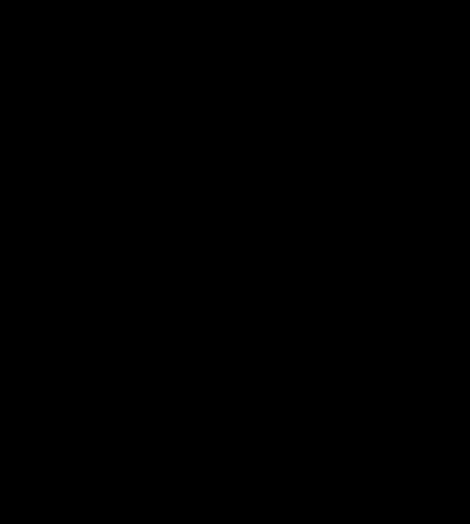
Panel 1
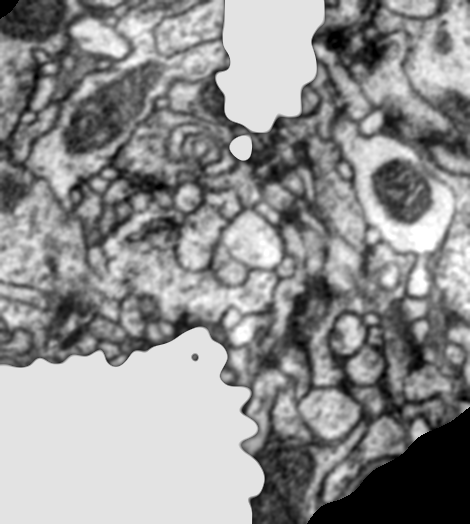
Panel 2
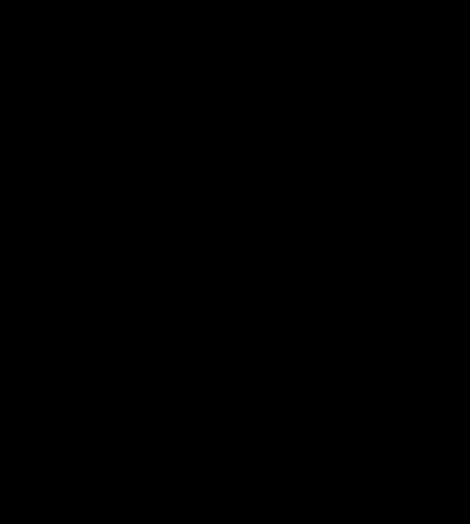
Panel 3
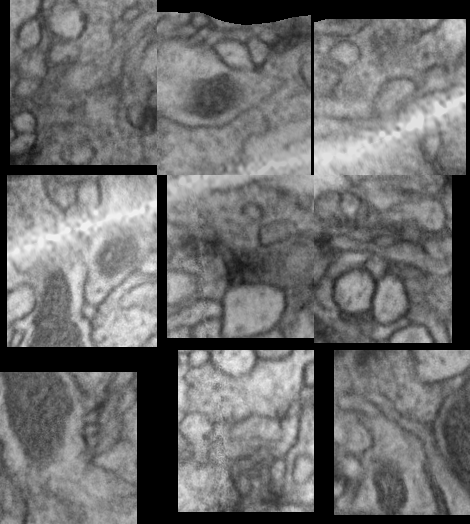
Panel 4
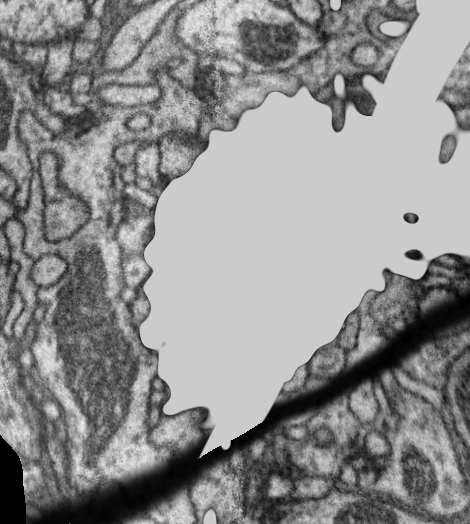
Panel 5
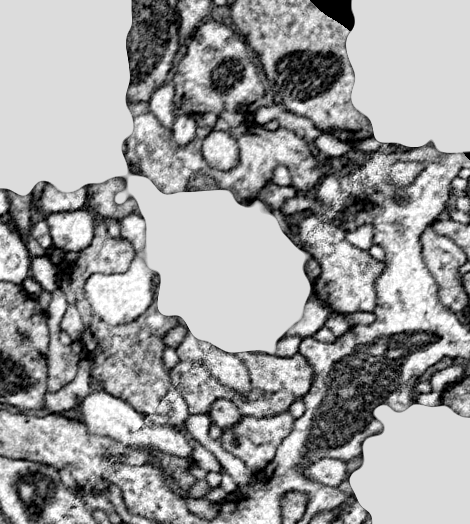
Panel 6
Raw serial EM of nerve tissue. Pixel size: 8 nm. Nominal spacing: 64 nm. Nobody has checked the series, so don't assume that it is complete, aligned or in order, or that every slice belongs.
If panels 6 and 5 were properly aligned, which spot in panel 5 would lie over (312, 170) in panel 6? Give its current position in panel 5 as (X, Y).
(279, 453)

